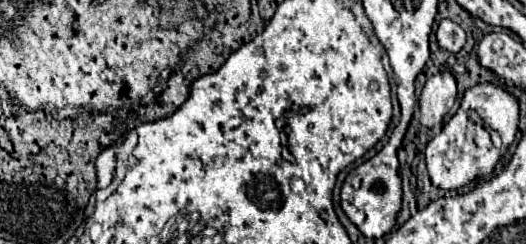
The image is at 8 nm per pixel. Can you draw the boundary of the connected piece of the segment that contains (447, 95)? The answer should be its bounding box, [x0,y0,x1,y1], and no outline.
[420,77,456,129]

